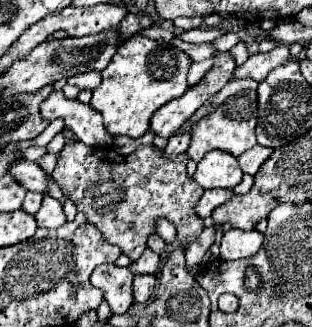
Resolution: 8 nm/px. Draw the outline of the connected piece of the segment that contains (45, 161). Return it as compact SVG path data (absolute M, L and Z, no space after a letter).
M48 153L36 160L36 163L48 174L51 175L58 162L58 155Z

